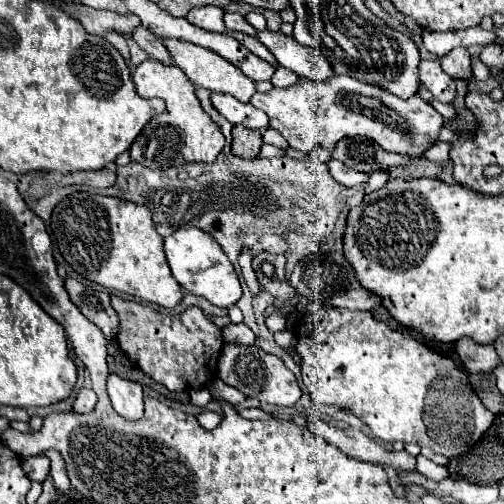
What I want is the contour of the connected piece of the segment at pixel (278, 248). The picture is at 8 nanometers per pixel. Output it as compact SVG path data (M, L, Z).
M265 233L263 237L259 237L259 245L263 251L271 251L271 253L285 253L287 251L285 239L279 235L271 235L271 233Z

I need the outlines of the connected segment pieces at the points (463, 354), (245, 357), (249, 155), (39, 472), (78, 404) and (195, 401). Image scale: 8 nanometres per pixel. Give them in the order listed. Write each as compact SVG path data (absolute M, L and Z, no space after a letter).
M467 337L455 343L455 353L461 359L461 363L465 365L465 369L471 373L493 371L499 365L499 355L493 345L479 345Z
M225 343L219 355L217 363L217 375L231 387L239 389L247 397L257 397L259 401L273 403L273 405L285 405L291 407L299 401L301 389L295 381L295 375L285 367L285 363L273 355L263 351L257 345L239 345L239 343Z
M241 125L233 127L233 145L231 145L231 153L241 157L241 159L255 159L261 147L261 135L265 133L265 129L247 129Z
M35 455L35 457L23 457L21 467L27 473L31 481L43 481L43 477L49 475L49 459L47 455Z
M81 389L79 395L77 395L77 399L75 399L73 409L75 409L77 413L89 413L89 411L93 411L95 403L97 403L95 391L93 391L93 389Z
M189 389L189 395L191 395L191 405L205 407L211 401L211 393L207 389Z

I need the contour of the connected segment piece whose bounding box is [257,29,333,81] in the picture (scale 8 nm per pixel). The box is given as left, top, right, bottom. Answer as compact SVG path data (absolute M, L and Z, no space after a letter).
M259 31L257 39L277 57L279 65L297 73L299 77L307 77L313 81L327 81L333 77L331 63L317 49L307 49L299 45L293 37L273 31Z

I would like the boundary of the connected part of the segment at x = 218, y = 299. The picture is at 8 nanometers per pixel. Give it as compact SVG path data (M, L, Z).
M195 227L177 229L175 233L171 233L165 239L165 255L167 255L173 277L189 293L205 297L209 303L213 303L217 307L225 307L225 309L229 309L231 305L235 305L239 301L243 291L241 291L239 277L235 273L235 267L223 253L221 245L211 235L207 235Z

